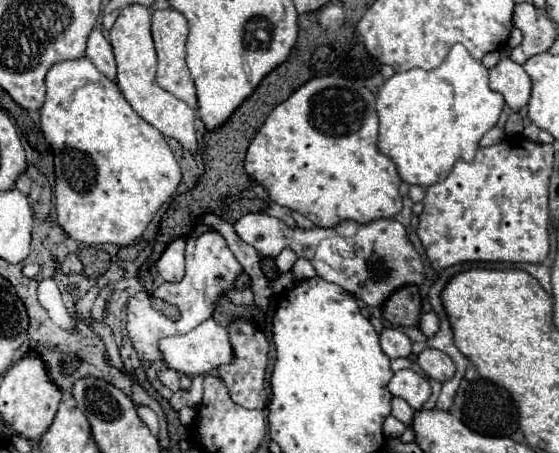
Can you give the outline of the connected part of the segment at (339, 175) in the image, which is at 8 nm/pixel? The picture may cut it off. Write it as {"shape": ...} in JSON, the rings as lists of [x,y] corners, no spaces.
{"shape":[[[323,76],[323,78],[313,78],[309,80],[307,84],[303,84],[299,90],[295,90],[285,102],[281,102],[265,120],[265,124],[259,128],[259,132],[255,134],[255,138],[251,140],[249,148],[247,148],[247,156],[245,156],[245,170],[247,174],[259,182],[265,192],[269,194],[269,200],[279,204],[279,206],[285,206],[289,210],[295,210],[299,214],[303,214],[305,218],[309,218],[315,226],[321,226],[321,228],[331,228],[331,226],[337,226],[339,222],[343,220],[355,220],[359,224],[367,224],[371,220],[377,220],[377,218],[393,218],[401,212],[401,196],[399,196],[399,184],[401,184],[401,178],[397,174],[397,168],[395,164],[377,152],[377,132],[379,132],[379,120],[377,120],[377,112],[375,112],[375,96],[365,88],[365,86],[357,86],[353,84],[351,80],[347,78],[341,78],[341,76]]]}

